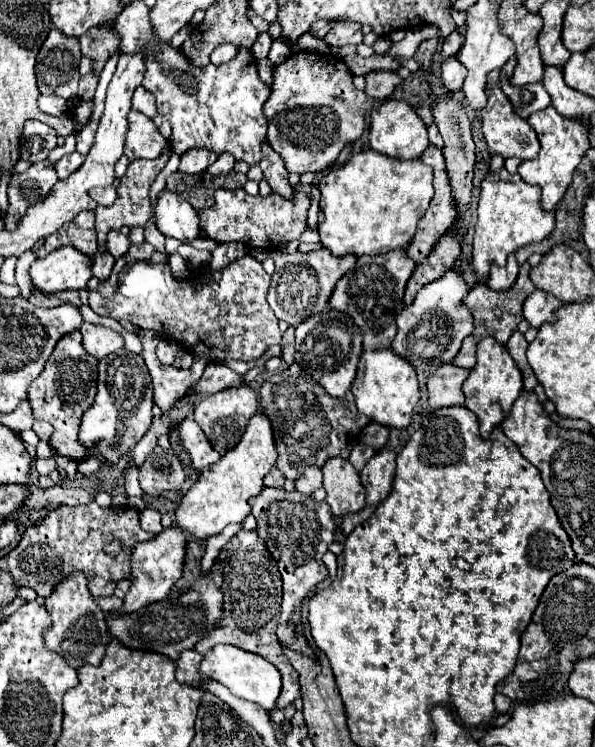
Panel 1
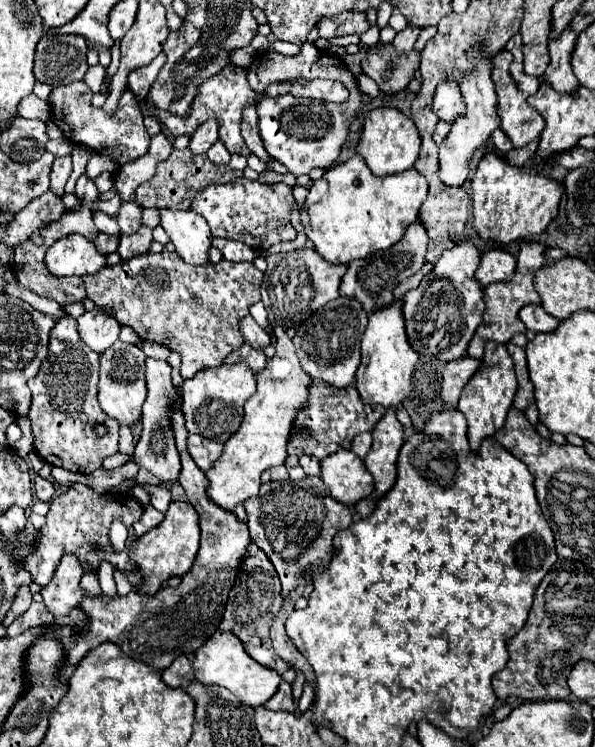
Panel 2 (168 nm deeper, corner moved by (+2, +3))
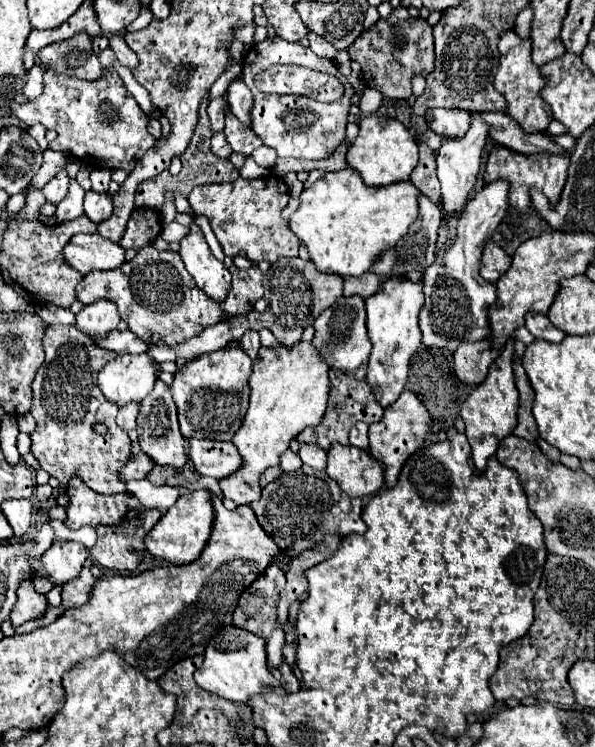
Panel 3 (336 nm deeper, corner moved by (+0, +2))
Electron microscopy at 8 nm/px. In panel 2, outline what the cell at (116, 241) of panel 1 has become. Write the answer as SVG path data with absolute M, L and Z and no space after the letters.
M93 211L95 217L95 225L99 229L99 233L107 233L107 235L121 235L121 229L117 225L117 221L113 217L109 217L103 211Z

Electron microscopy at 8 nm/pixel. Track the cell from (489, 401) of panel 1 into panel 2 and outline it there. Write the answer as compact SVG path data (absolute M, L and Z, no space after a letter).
M487 341L481 367L471 377L471 381L463 387L463 393L461 393L461 399L457 405L457 409L467 417L467 423L469 423L467 435L469 435L469 445L473 451L479 449L479 445L485 437L491 437L497 429L503 427L507 411L513 403L515 391L517 391L517 381L515 381L515 371L513 371L513 359L507 353L507 347L499 345L495 341Z

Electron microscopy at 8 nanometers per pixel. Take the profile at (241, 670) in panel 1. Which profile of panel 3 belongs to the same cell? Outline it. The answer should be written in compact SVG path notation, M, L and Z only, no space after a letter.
M225 626L213 642L205 648L205 660L203 666L195 672L195 682L221 698L227 698L231 702L247 702L249 696L259 694L265 686L277 686L277 678L267 668L267 652L265 652L265 640L245 632L237 626Z

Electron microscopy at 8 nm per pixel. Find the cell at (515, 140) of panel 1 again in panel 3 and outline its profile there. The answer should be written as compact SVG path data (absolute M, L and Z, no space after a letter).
M509 30L507 34L501 34L499 40L499 52L501 52L501 66L495 76L493 86L505 96L509 104L509 116L525 130L525 132L539 132L549 126L553 120L553 114L549 112L549 106L541 98L541 88L545 86L547 78L541 74L539 66L533 66L531 60L531 40L517 36L515 30Z

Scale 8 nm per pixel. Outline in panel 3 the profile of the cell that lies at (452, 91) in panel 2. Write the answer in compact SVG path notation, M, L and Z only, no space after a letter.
M433 108L427 110L425 114L429 128L439 134L443 140L445 138L463 138L469 130L471 116L467 110L447 110L447 108Z

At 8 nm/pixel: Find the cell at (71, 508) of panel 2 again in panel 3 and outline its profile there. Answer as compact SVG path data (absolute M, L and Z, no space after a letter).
M73 478L67 484L67 494L69 508L65 524L69 530L97 524L119 524L129 508L141 508L139 500L131 494L103 496L85 486L85 482L79 482L79 478Z

